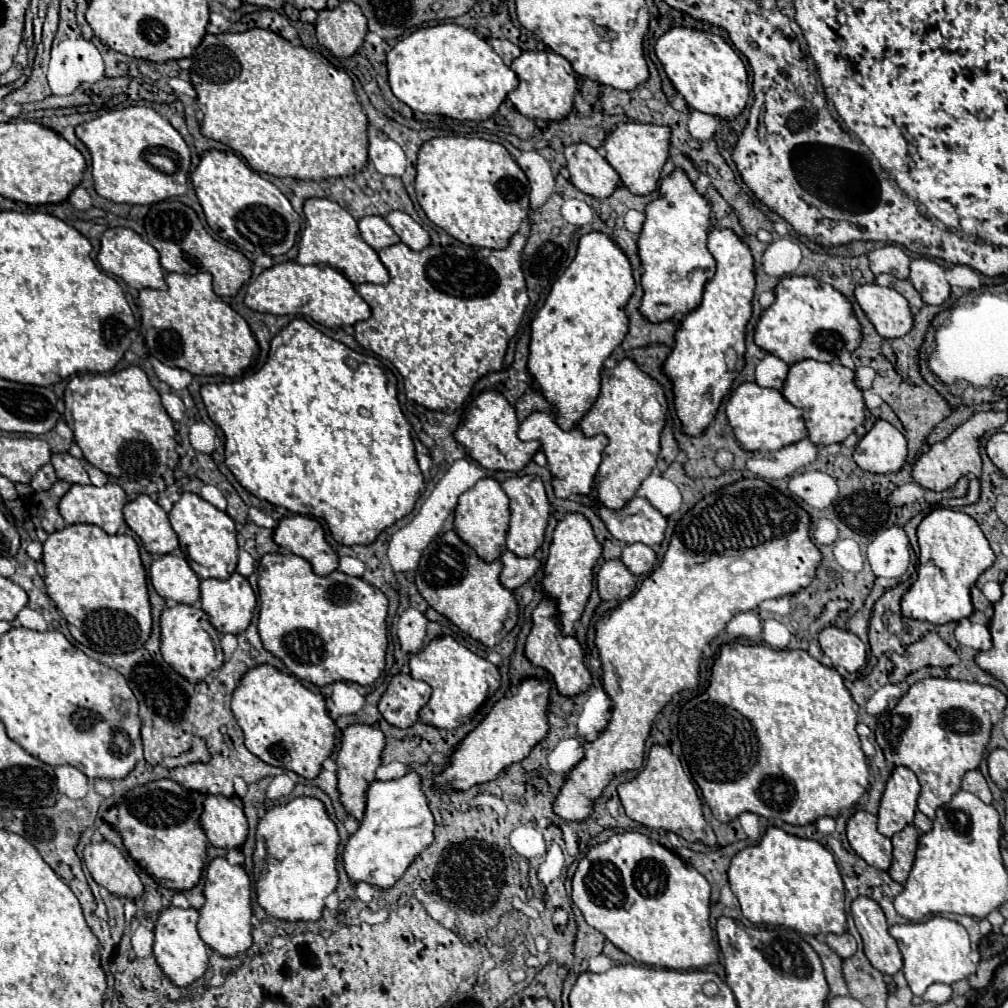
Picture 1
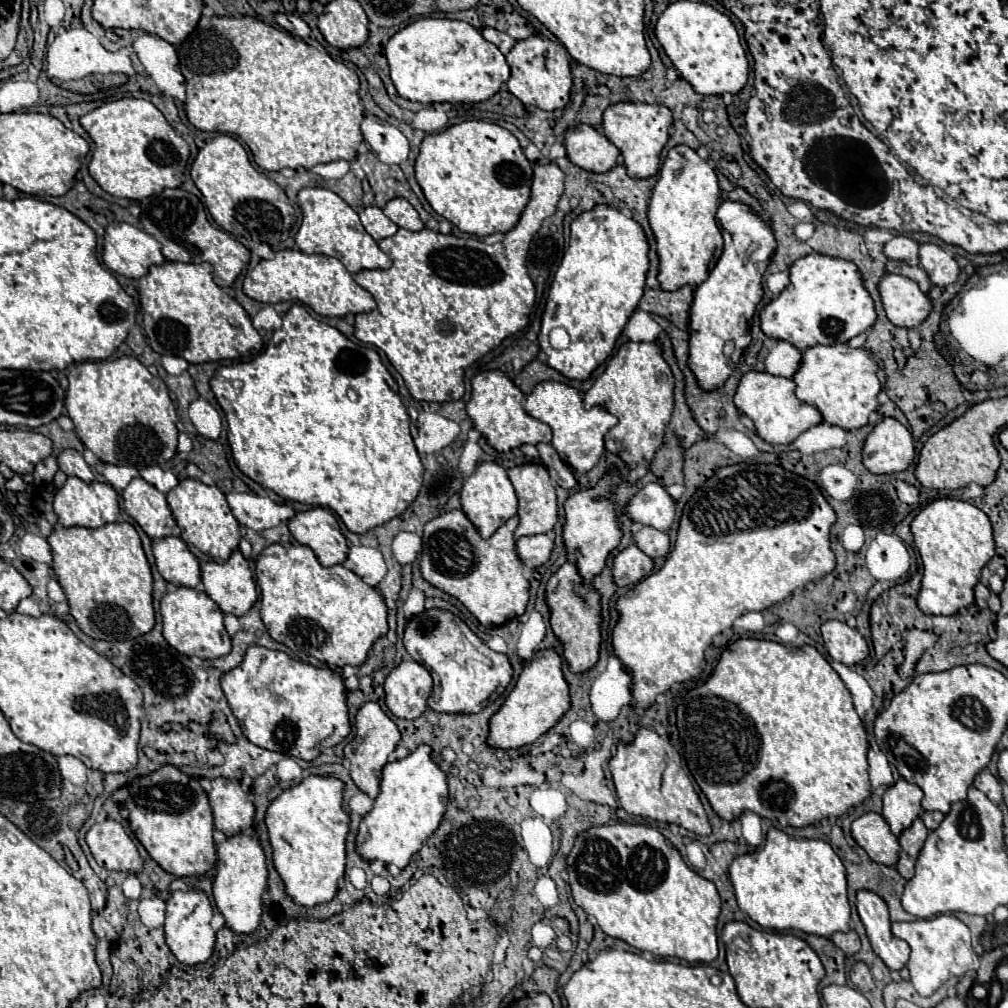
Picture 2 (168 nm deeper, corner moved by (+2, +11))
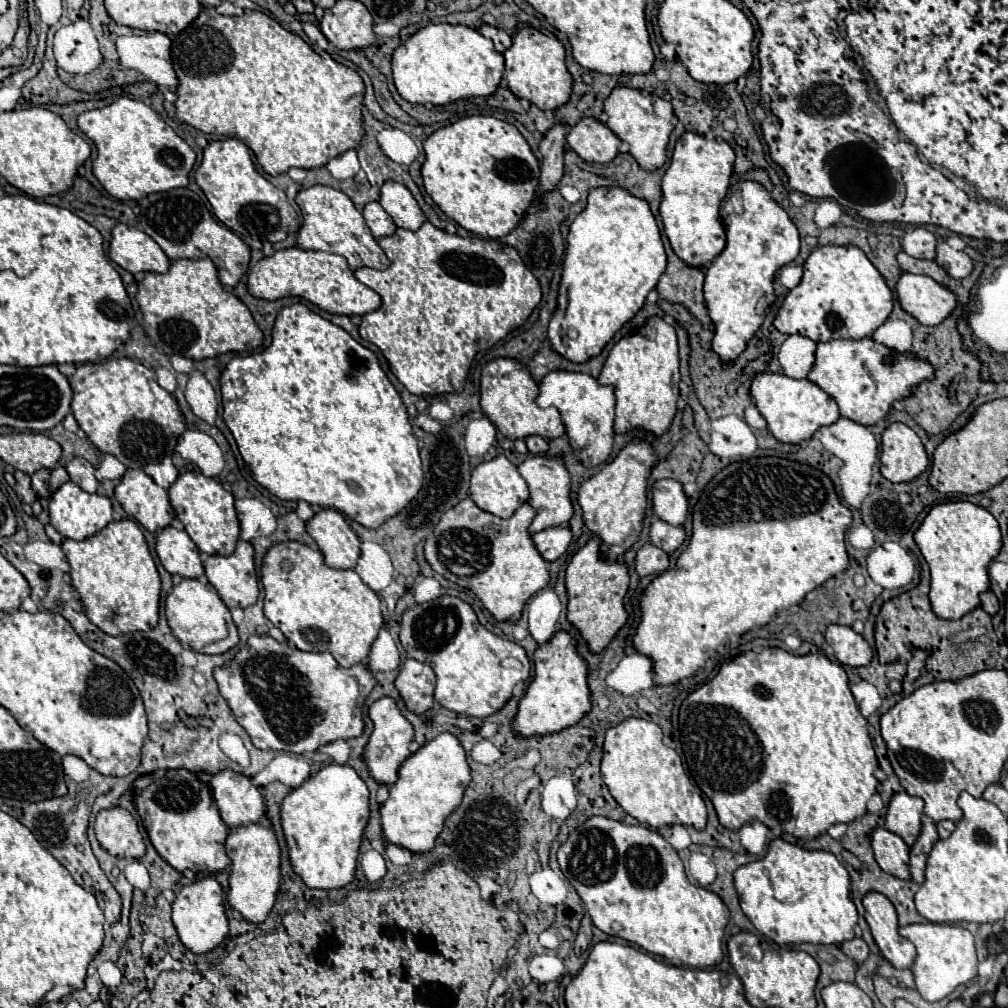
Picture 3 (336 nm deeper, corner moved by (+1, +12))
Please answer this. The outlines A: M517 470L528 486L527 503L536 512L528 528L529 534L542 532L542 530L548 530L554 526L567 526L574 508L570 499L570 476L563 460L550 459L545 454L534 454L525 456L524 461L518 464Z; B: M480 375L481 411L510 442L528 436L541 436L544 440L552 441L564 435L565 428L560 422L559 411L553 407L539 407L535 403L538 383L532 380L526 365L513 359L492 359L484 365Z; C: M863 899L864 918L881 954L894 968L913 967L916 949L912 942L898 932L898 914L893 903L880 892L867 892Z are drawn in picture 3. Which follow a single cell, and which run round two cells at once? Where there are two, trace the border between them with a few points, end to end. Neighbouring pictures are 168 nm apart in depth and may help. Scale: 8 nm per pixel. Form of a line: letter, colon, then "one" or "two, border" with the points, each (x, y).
A: one
B: one
C: one

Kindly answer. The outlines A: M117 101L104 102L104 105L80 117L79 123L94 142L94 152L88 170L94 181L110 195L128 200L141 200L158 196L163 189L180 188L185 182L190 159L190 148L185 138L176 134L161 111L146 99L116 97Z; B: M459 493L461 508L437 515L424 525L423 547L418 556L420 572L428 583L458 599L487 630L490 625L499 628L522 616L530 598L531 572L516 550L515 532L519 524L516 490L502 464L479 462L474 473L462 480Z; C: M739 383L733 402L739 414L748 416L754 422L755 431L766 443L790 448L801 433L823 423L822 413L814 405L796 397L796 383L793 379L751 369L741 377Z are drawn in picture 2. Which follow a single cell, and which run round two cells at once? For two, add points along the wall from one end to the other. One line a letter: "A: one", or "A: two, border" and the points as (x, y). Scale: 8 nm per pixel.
A: one
B: two, border (461, 507), (467, 518), (483, 537), (488, 537), (506, 520), (517, 514)
C: one

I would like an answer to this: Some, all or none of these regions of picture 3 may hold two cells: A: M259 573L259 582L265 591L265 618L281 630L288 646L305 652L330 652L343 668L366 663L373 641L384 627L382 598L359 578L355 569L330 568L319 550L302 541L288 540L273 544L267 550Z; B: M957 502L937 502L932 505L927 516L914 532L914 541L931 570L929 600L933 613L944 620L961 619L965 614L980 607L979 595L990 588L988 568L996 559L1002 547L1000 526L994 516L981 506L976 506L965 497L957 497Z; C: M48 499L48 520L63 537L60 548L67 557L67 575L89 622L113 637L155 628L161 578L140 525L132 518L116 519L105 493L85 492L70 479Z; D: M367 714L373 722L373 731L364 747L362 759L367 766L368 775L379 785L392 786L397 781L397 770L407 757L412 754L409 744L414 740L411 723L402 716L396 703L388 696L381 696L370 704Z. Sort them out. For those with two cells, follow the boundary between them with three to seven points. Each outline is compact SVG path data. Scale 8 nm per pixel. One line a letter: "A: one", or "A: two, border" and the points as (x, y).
A: one
B: one
C: two, border (116, 519), (109, 521), (101, 529), (82, 539), (63, 538)
D: one

